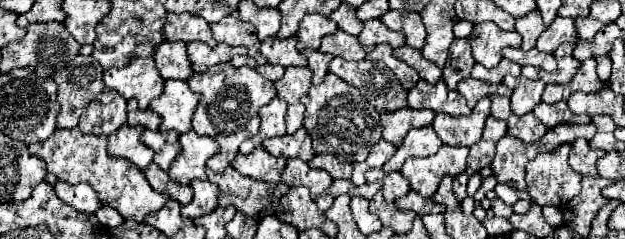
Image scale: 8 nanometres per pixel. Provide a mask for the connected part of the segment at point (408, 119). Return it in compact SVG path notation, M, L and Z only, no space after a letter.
M399 109L395 113L383 113L381 115L381 125L383 125L383 139L391 141L395 147L401 145L403 137L411 127L427 127L431 125L435 113L431 109Z

